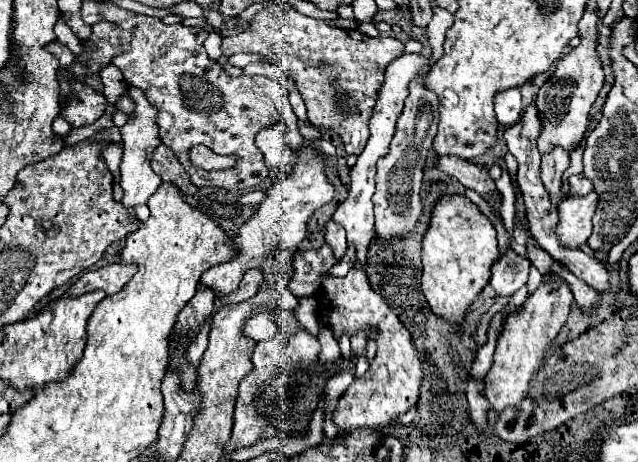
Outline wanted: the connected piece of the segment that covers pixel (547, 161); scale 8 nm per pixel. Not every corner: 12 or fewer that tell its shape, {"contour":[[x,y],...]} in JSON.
{"contour":[[562,149],[542,155],[542,183],[550,201],[560,205],[562,175],[570,155]]}

